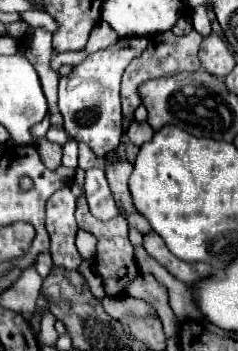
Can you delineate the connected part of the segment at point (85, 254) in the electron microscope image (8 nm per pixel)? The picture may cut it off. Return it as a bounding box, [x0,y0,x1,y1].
[75,230,96,260]

